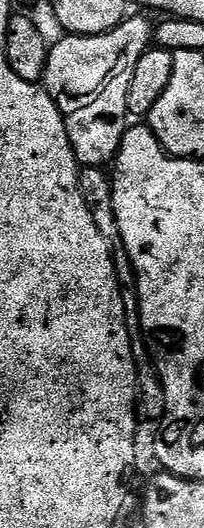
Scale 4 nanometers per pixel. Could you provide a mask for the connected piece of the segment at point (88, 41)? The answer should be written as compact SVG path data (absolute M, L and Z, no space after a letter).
M128 16L119 26L101 35L65 35L50 46L43 86L64 116L64 125L80 166L102 167L116 158L129 123L128 86L139 59L152 44L154 26L143 17Z

